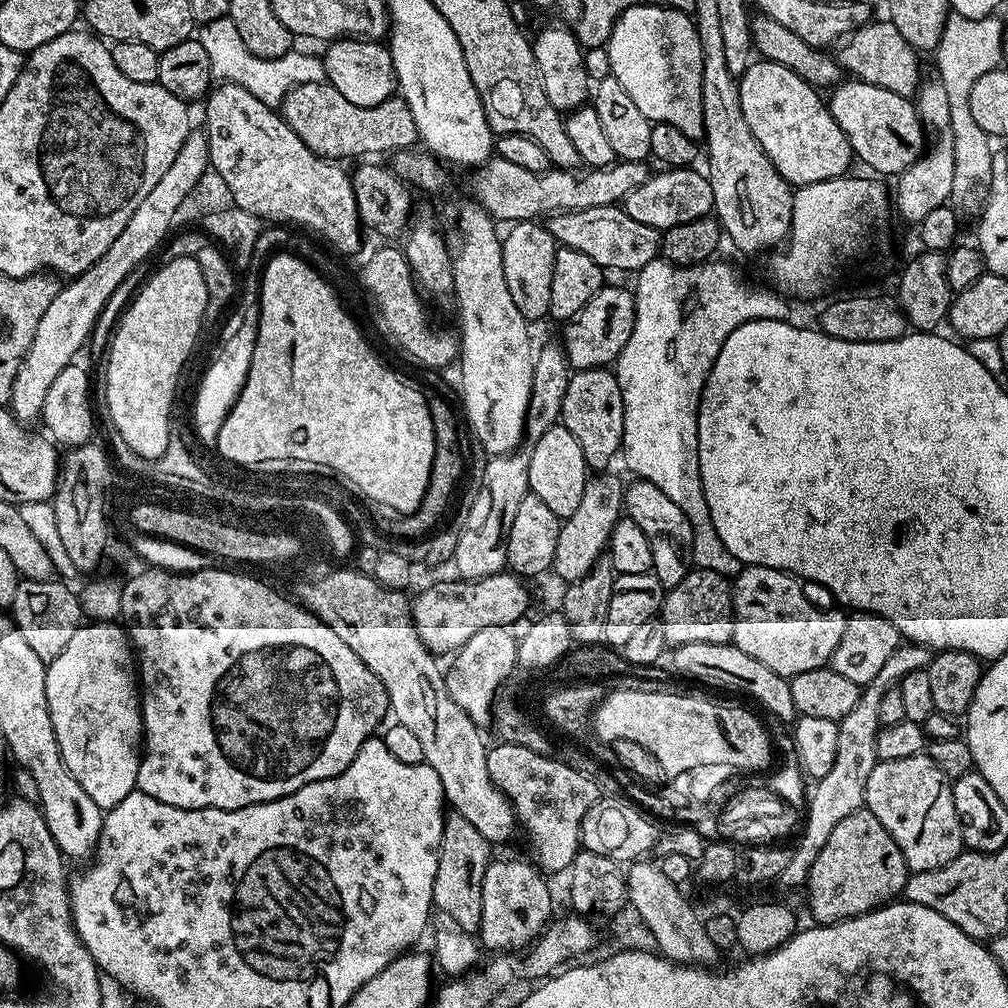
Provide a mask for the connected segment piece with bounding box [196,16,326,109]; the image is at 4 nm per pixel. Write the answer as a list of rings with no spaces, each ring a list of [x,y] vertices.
[[[222,16],[210,23],[199,27],[197,40],[202,42],[206,54],[210,56],[211,74],[218,82],[231,83],[249,90],[267,108],[277,109],[290,89],[296,88],[306,82],[323,83],[326,78],[323,59],[317,55],[293,50],[287,52],[282,58],[276,58],[263,62],[246,50],[246,46],[232,19]]]

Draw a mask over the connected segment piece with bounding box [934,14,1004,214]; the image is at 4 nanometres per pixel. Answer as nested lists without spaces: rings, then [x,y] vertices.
[[[949,15],[942,30],[942,38],[934,50],[936,72],[941,86],[946,90],[946,102],[950,102],[950,130],[954,138],[954,186],[951,207],[957,213],[977,213],[990,194],[991,156],[993,141],[984,133],[982,126],[970,115],[970,89],[982,74],[1001,67],[1004,56],[1004,32],[992,16],[981,20],[965,16]]]

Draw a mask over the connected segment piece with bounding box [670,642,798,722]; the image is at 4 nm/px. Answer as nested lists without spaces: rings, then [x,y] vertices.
[[[686,642],[686,646],[672,648],[672,668],[688,680],[697,680],[708,688],[721,688],[724,692],[737,692],[757,700],[768,712],[773,712],[780,720],[795,721],[798,713],[794,698],[790,694],[790,683],[779,676],[770,666],[762,666],[758,658],[750,658],[746,650],[738,650],[734,643],[715,644],[714,642]]]

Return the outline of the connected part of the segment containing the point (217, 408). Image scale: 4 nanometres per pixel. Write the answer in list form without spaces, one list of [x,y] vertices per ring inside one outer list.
[[[255,307],[246,309],[240,325],[233,330],[232,337],[225,342],[224,349],[213,358],[212,365],[205,370],[204,377],[200,380],[200,389],[196,392],[196,405],[192,408],[192,424],[196,427],[197,438],[208,446],[215,445],[218,430],[222,430],[222,422],[226,422],[234,402],[240,397],[240,391],[250,370],[259,324],[259,311]]]

